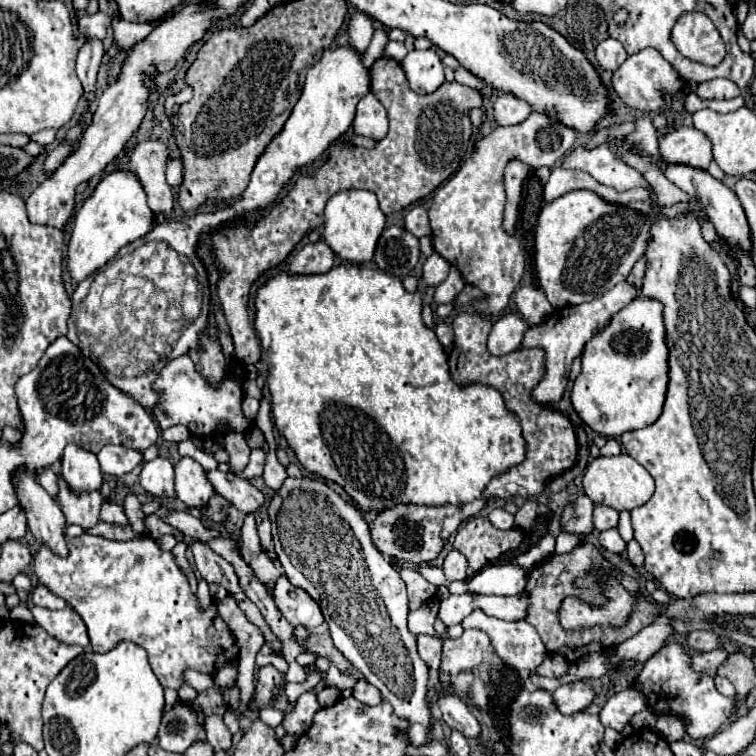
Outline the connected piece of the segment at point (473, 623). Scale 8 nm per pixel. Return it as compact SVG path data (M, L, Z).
M473 611L469 617L463 619L463 629L475 627L481 629L489 635L493 649L497 651L497 655L511 665L515 671L533 671L535 667L541 665L541 661L547 657L547 651L541 643L541 637L537 635L537 631L527 623L527 621L501 621L497 617L489 617L483 611Z

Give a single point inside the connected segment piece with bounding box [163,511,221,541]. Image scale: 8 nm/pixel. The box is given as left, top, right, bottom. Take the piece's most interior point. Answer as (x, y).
(186, 522)

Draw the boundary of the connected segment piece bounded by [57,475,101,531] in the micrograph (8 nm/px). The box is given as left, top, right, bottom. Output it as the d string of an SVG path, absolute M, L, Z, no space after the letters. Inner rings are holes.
M57 475L57 505L63 509L69 525L79 525L83 531L89 531L99 523L99 509L101 509L101 493L89 491L89 493L73 493L65 479Z

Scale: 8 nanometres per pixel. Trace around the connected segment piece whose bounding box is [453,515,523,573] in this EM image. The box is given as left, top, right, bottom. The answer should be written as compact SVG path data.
M477 515L469 519L455 535L453 547L467 557L471 571L481 571L483 567L497 561L503 553L513 551L523 541L523 533L517 529L495 529L489 519Z

